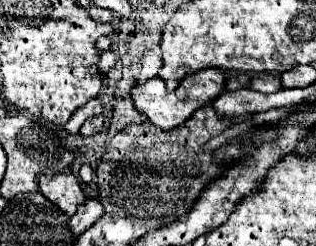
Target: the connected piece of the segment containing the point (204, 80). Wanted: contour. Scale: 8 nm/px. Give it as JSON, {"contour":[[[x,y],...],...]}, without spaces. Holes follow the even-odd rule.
{"contour":[[[215,68],[213,70],[199,70],[191,76],[185,76],[173,92],[167,92],[165,82],[161,78],[151,78],[145,84],[137,84],[131,90],[131,96],[133,96],[135,108],[139,112],[143,112],[155,126],[159,126],[163,130],[171,130],[175,126],[183,124],[197,108],[213,102],[213,98],[223,92],[223,82],[225,82],[225,72],[223,70],[215,70]],[[219,82],[221,82],[221,86],[217,90]]]}

